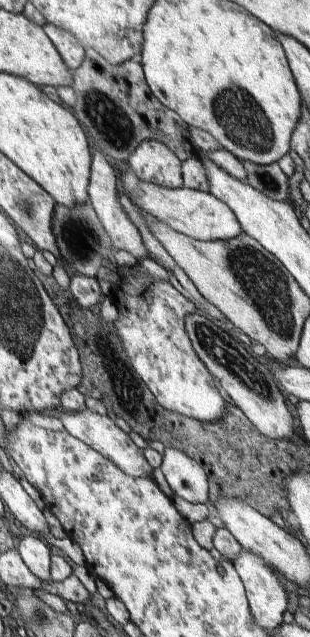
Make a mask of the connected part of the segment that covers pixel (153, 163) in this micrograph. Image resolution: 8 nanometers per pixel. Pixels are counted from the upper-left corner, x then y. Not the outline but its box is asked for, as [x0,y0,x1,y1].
[127,141,183,189]

